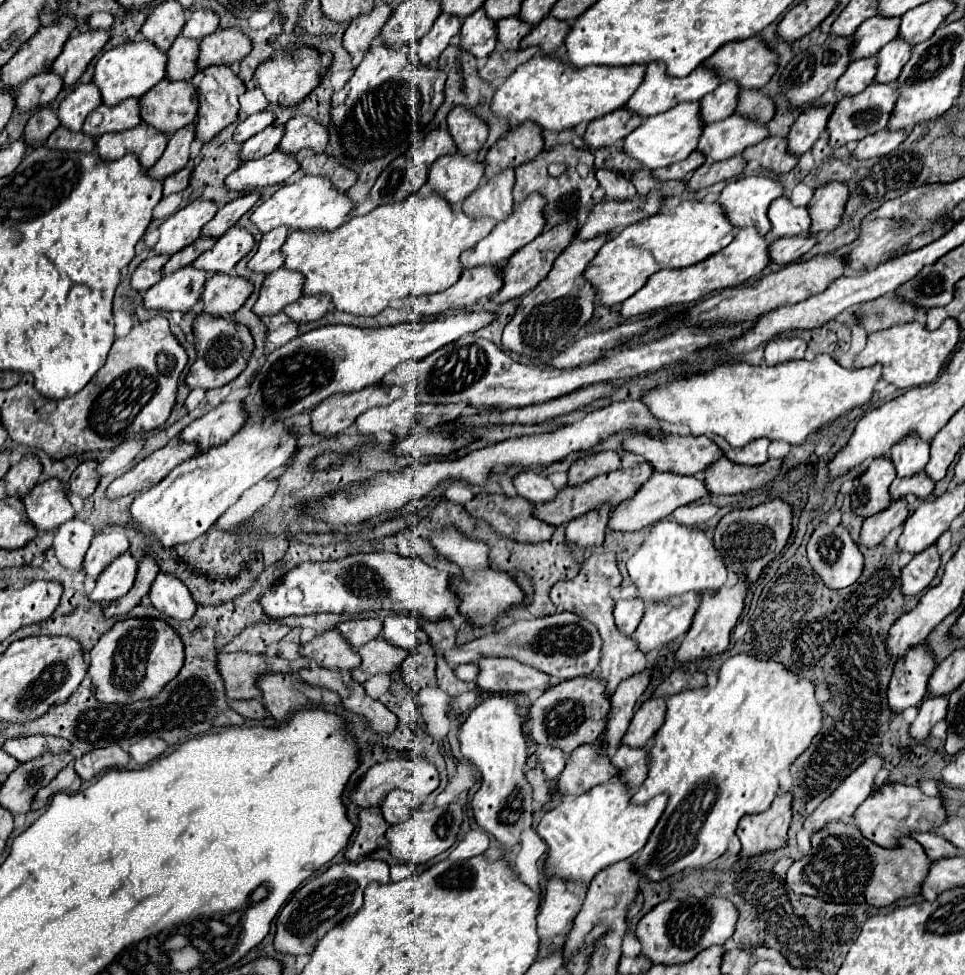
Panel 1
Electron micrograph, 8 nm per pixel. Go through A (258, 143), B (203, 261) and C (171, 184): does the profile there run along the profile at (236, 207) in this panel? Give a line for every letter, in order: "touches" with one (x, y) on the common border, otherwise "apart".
A: apart
B: touches (226, 231)
C: apart

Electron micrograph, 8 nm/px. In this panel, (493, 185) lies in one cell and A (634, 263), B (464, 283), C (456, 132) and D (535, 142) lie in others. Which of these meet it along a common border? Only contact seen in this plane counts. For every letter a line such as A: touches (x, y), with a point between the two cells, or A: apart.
A: apart
B: apart
C: apart
D: touches (499, 173)

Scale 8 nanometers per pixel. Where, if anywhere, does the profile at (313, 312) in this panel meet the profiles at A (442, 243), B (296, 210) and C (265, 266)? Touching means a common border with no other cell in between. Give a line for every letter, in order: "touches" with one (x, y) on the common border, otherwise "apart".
A: touches (322, 293)
B: apart
C: apart

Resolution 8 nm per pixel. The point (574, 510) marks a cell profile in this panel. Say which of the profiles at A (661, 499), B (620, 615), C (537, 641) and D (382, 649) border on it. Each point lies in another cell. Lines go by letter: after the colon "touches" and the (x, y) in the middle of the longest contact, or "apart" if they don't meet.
A: touches (635, 494)
B: apart
C: apart
D: apart

